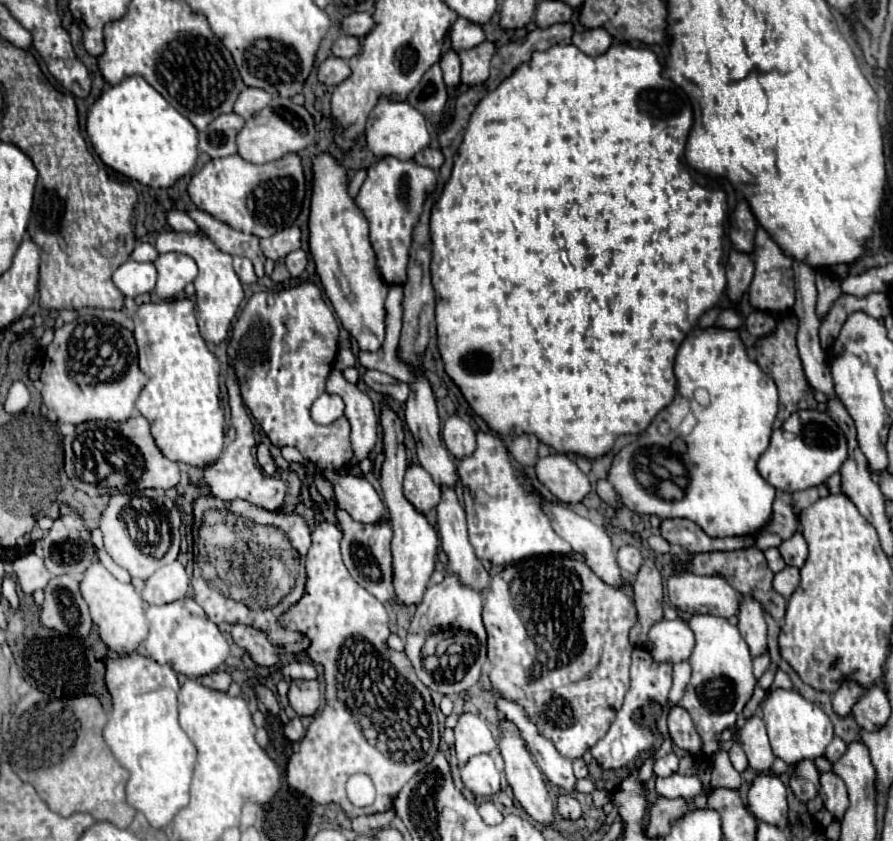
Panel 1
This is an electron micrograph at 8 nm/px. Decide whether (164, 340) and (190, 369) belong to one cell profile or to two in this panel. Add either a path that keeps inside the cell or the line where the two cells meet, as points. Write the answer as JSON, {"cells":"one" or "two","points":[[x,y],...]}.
{"cells":"one","points":[[177,355]]}

